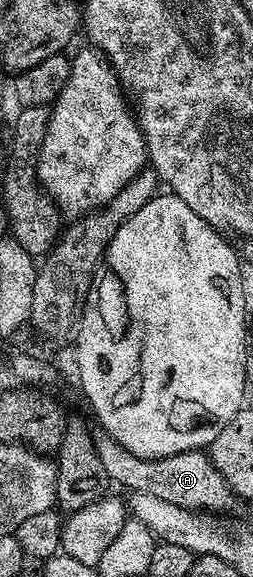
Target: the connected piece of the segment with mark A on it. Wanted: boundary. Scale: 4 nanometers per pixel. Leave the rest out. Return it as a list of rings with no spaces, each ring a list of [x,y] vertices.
[[[101,427],[94,428],[90,433],[93,441],[95,453],[104,466],[107,478],[126,487],[129,492],[143,492],[155,495],[156,498],[164,500],[166,503],[173,503],[176,506],[191,509],[197,505],[200,510],[200,501],[208,501],[208,483],[210,483],[210,467],[213,465],[209,456],[203,450],[190,450],[180,452],[174,456],[158,457],[156,460],[146,460],[143,457],[132,455],[127,449],[122,448],[116,439],[112,439],[109,432]]]

